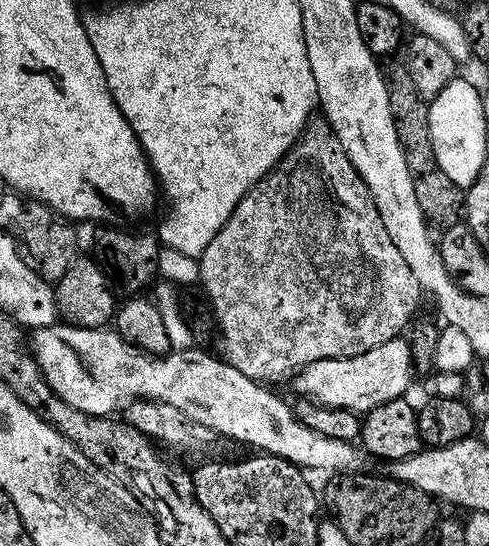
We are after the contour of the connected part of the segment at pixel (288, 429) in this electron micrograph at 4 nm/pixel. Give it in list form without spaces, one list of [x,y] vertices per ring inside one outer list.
[[[55,322],[48,328],[33,329],[28,336],[28,348],[50,389],[64,402],[68,402],[68,406],[76,406],[76,410],[89,416],[109,417],[133,402],[159,400],[168,402],[168,406],[176,406],[176,410],[200,422],[200,426],[208,426],[211,433],[218,435],[219,432],[230,440],[251,444],[254,447],[251,449],[284,458],[303,470],[323,468],[326,472],[335,471],[338,474],[353,469],[350,467],[358,460],[359,449],[354,444],[336,442],[336,438],[324,438],[322,434],[308,430],[308,426],[304,426],[294,416],[293,407],[289,403],[285,404],[276,393],[269,392],[265,383],[240,374],[236,366],[226,363],[225,359],[217,355],[214,357],[201,352],[204,351],[201,347],[179,348],[164,356],[152,356],[148,352],[141,352],[136,345],[130,344],[109,327],[79,328],[73,324]]]

